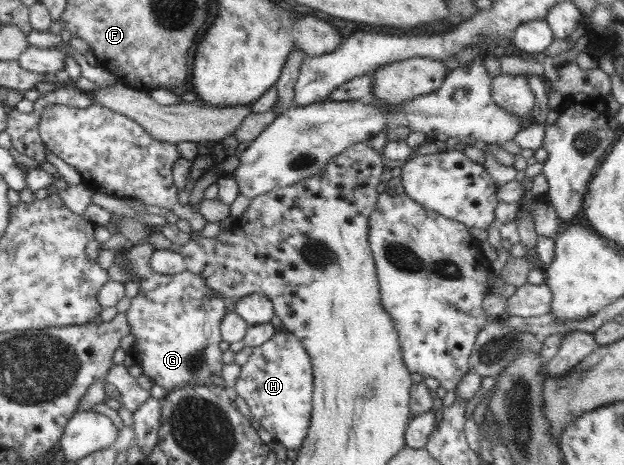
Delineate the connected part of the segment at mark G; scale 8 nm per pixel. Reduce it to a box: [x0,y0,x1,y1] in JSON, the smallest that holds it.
[113,241,227,391]

